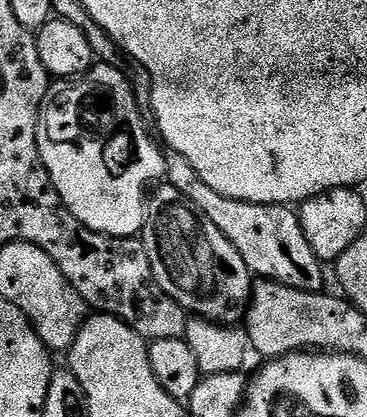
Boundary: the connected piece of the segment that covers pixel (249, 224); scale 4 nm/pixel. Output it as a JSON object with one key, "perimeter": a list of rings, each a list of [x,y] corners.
{"perimeter":[[[173,151],[166,153],[165,180],[198,212],[203,213],[212,223],[216,223],[216,231],[240,251],[240,259],[250,269],[255,278],[264,281],[279,281],[300,291],[320,293],[327,288],[326,273],[323,262],[312,251],[308,239],[302,230],[297,212],[288,205],[265,205],[264,203],[244,203],[240,199],[228,199],[192,171],[188,159]]]}

